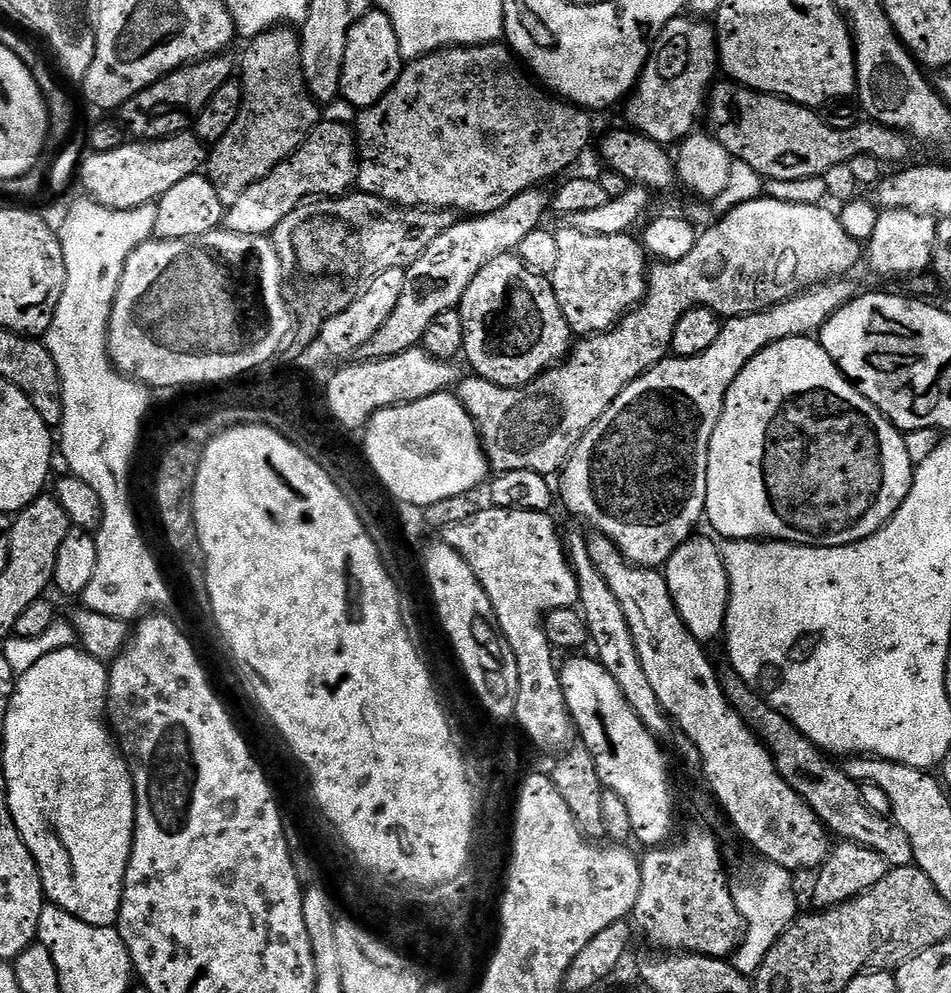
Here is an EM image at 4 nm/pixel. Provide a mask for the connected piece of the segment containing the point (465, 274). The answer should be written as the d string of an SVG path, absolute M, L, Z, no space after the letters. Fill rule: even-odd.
M540 186L522 190L522 194L510 198L510 202L496 212L461 219L450 226L446 234L438 234L438 239L427 248L426 254L407 269L402 298L398 300L394 314L384 323L382 330L378 330L376 337L360 348L359 359L383 360L385 356L402 354L417 347L424 339L426 326L430 326L438 314L446 314L446 310L459 305L474 278L478 278L487 264L499 256L515 253L522 238L545 223L544 215L550 212L550 196L544 190Z

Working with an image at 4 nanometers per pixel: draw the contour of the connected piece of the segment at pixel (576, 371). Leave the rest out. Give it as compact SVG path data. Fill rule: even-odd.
M765 194L757 197L754 201L744 201L736 208L732 208L724 215L721 215L711 226L705 227L697 235L694 250L690 250L690 254L686 254L686 258L656 262L651 265L648 274L648 294L644 297L644 302L639 308L632 309L616 327L608 329L607 332L598 332L583 337L569 351L565 359L541 372L540 377L533 380L532 383L525 384L522 388L503 388L494 382L483 380L482 377L475 374L468 375L469 377L466 380L461 379L458 384L458 395L460 401L464 403L464 409L471 414L472 420L480 432L480 442L484 446L484 455L488 457L489 469L496 474L509 472L510 470L534 470L535 472L541 472L546 477L551 477L552 472L559 473L567 464L569 458L572 457L572 452L578 446L578 442L582 442L585 432L590 430L590 426L594 426L594 422L598 422L598 418L602 418L602 414L606 414L606 410L610 410L614 398L618 398L618 394L622 394L622 390L626 390L626 386L630 386L630 382L637 380L642 373L648 372L669 355L672 339L674 338L674 326L678 326L682 314L686 314L690 309L708 308L721 318L749 316L755 312L764 312L768 308L778 306L782 302L800 295L801 292L808 291L809 288L818 287L819 284L826 284L835 281L837 278L847 277L849 275L848 271L859 260L861 263L862 244L861 241L850 238L850 234L846 234L846 226L842 226L839 215L835 211L831 212L826 207L823 203L799 204L798 202L779 201L778 198Z

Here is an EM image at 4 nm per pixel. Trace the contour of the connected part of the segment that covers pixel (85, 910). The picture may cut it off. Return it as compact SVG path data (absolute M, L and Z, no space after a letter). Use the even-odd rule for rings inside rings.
M79 646L58 649L54 653L46 654L44 658L35 662L30 670L26 670L18 676L12 690L12 701L8 707L6 714L6 722L2 725L4 732L4 768L2 774L6 778L6 786L8 787L8 805L10 806L10 814L14 818L14 822L18 826L18 830L22 834L22 838L26 842L26 846L30 850L30 854L36 859L36 864L40 867L40 877L42 878L42 886L44 887L44 895L51 903L58 905L62 910L66 910L70 914L74 914L74 918L82 918L82 922L90 922L90 926L102 926L103 928L111 928L119 921L120 903L122 902L122 894L124 893L124 879L126 878L126 870L130 862L130 854L132 853L132 843L136 837L136 786L132 783L133 769L127 760L124 759L124 753L120 751L117 741L114 739L113 733L110 731L109 721L106 719L106 709L108 706L108 673L105 661L95 660L91 654L84 651Z

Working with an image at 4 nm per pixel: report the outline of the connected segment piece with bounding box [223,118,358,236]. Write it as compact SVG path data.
M321 119L303 148L299 148L290 159L283 160L266 178L246 189L238 202L227 205L223 227L238 234L268 236L309 198L345 195L357 180L358 137L355 131L336 120Z

